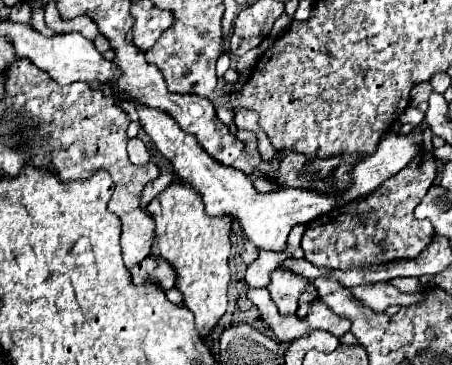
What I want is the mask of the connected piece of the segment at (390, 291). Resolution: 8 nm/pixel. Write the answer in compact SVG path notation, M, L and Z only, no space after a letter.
M389 282L357 286L357 288L351 288L351 292L355 294L357 300L361 300L367 308L371 308L375 312L385 312L385 308L393 306L393 304L409 306L409 304L421 302L425 298L425 294L427 294L427 290L405 294L405 292L399 292L395 286L391 286Z

